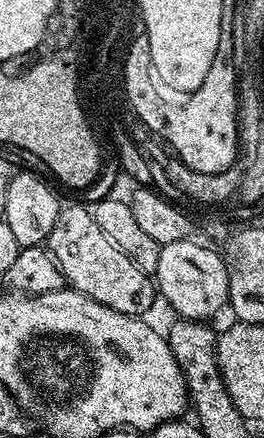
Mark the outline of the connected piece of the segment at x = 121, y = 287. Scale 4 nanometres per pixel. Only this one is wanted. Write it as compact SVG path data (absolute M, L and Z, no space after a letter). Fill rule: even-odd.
M62 205L55 220L55 228L51 228L49 233L47 249L72 289L91 296L91 300L99 300L99 304L107 304L107 308L115 308L115 312L134 316L148 315L148 310L153 306L153 294L155 298L154 279L141 271L109 239L107 232L95 224L93 211L88 205Z

